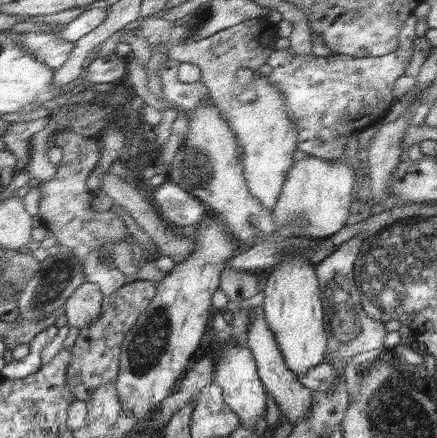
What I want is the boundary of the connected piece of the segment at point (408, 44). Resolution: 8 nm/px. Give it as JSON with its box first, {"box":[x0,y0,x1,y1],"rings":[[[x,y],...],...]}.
{"box":[267,16,416,160],"rings":[[[409,16],[404,23],[400,48],[380,57],[356,58],[344,53],[332,53],[328,58],[298,56],[288,50],[276,50],[267,59],[272,87],[284,93],[284,111],[294,121],[299,132],[299,155],[334,160],[344,154],[346,142],[376,122],[392,106],[392,88],[406,72],[412,60],[412,42],[416,37],[416,16]]]}

